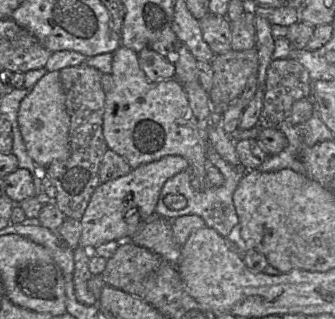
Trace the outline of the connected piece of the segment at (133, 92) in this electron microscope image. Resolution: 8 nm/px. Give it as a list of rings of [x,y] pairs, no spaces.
[[[121,45],[113,53],[111,76],[113,85],[106,93],[103,115],[103,135],[109,149],[122,156],[131,169],[141,164],[157,161],[164,156],[179,155],[184,157],[192,170],[203,184],[210,187],[207,178],[207,148],[206,138],[200,134],[193,123],[192,112],[183,85],[175,78],[150,81],[138,63],[138,53]]]

